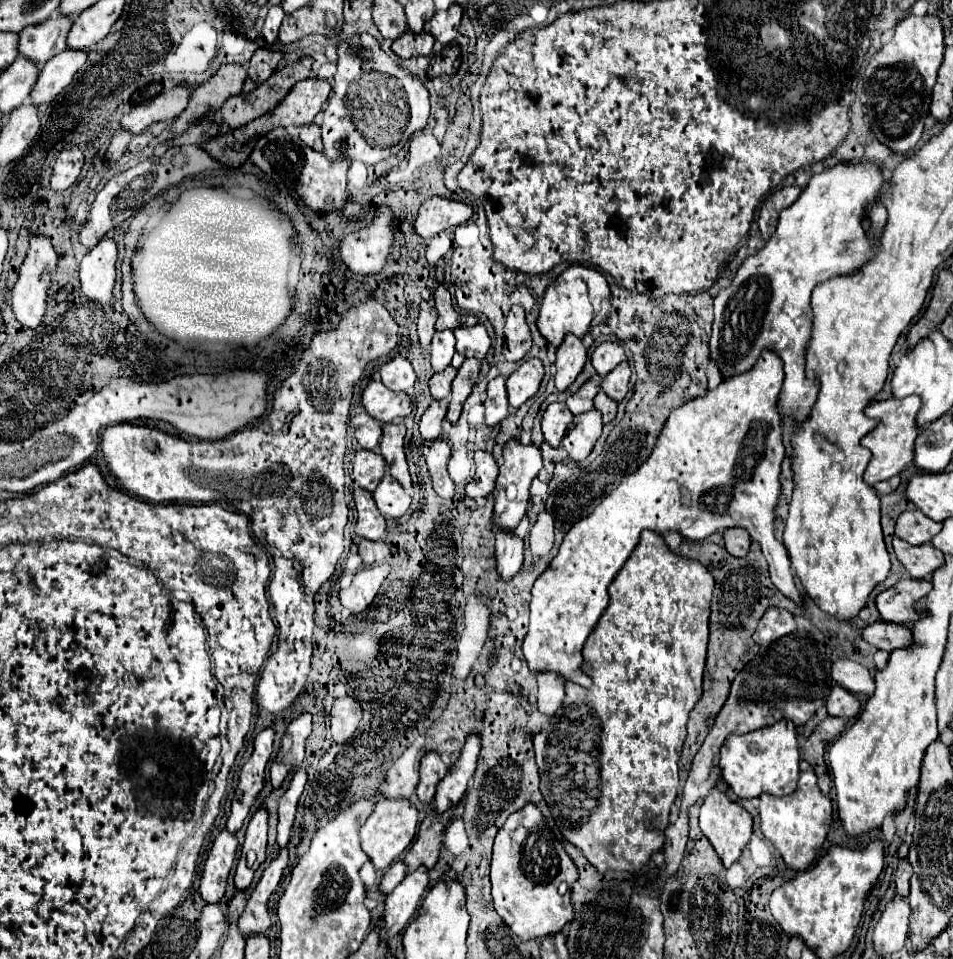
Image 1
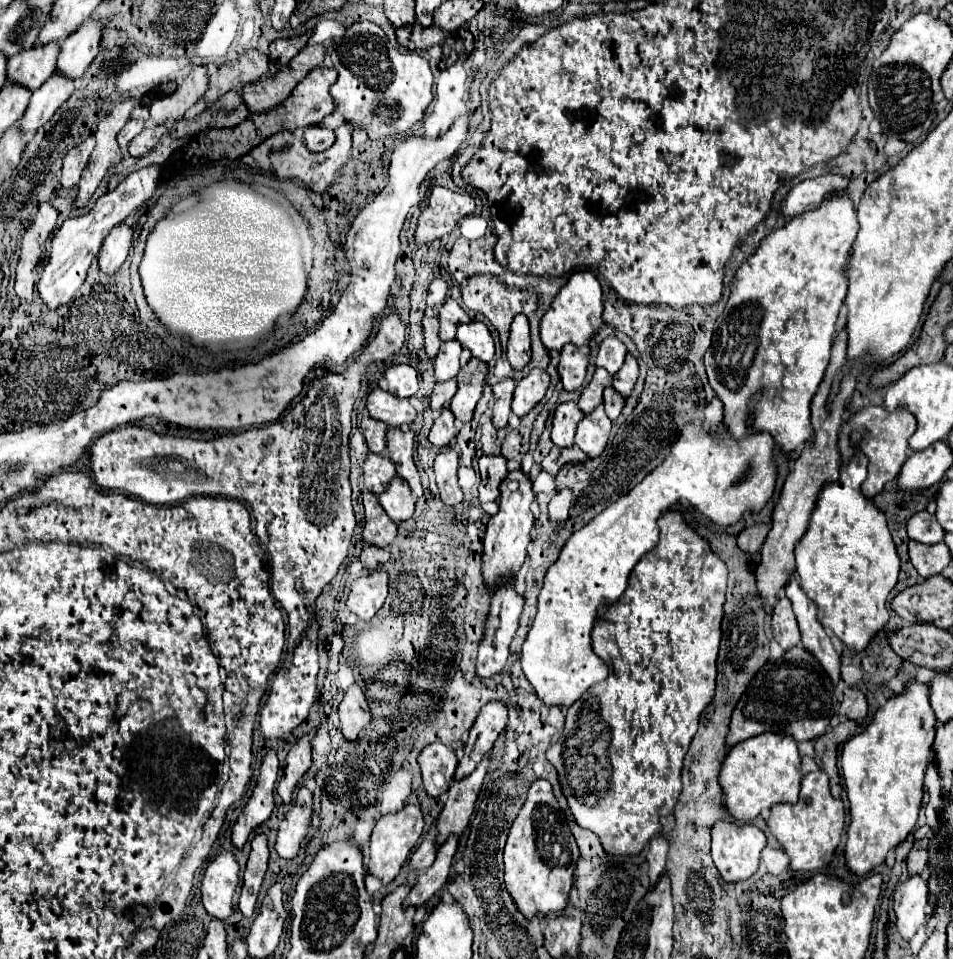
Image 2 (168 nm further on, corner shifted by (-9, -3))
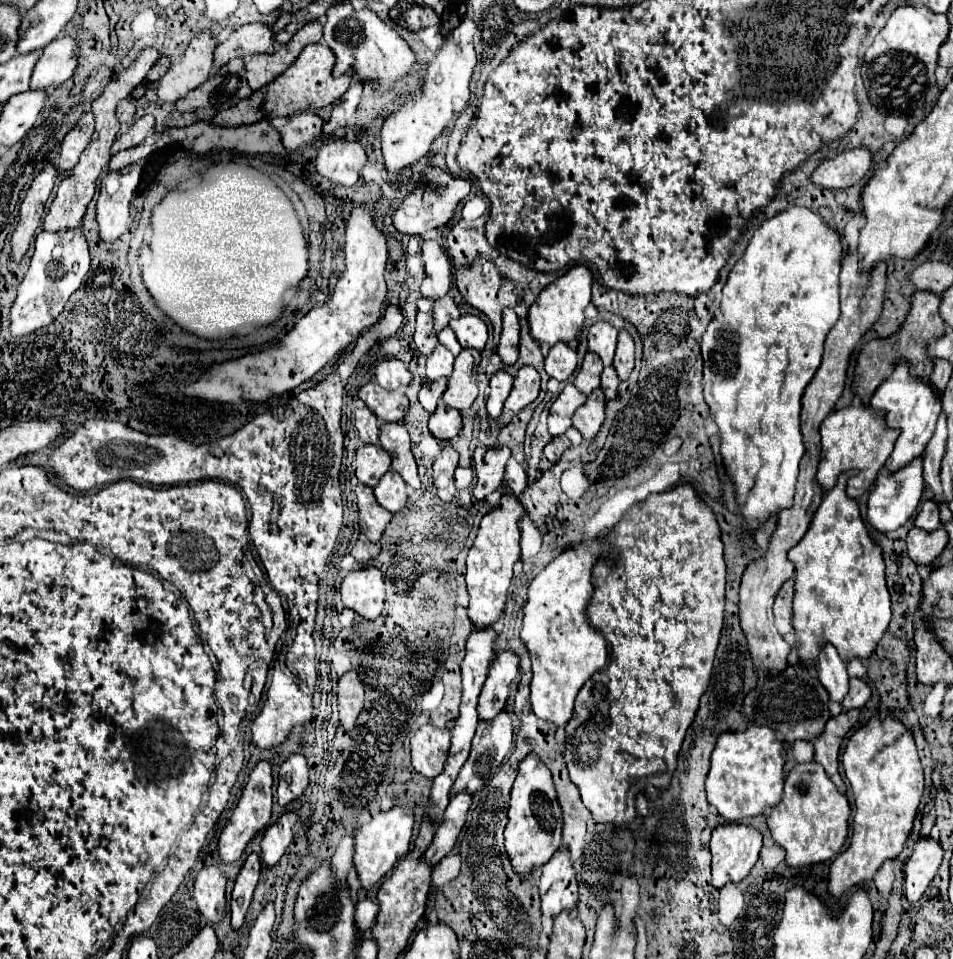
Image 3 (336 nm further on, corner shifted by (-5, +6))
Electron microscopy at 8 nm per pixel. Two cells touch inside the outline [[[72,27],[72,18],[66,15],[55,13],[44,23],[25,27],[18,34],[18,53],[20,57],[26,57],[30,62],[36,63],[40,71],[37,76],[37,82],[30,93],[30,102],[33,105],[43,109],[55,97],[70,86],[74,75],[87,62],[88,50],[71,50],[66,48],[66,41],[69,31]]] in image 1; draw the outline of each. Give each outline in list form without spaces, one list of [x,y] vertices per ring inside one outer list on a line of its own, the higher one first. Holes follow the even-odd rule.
[[[55,13],[44,23],[25,27],[18,34],[18,53],[30,62],[36,63],[37,68],[65,51],[66,41],[72,27],[72,18]]]
[[[65,48],[61,54],[49,59],[37,76],[37,82],[30,93],[30,102],[43,109],[55,97],[70,86],[74,75],[87,62],[88,50],[71,50]]]

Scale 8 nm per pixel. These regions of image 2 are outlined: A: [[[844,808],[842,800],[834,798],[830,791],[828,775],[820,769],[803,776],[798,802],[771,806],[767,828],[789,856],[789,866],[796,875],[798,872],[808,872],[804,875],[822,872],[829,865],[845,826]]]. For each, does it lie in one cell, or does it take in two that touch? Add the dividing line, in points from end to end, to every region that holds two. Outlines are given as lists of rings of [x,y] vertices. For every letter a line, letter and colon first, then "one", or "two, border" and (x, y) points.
A: one

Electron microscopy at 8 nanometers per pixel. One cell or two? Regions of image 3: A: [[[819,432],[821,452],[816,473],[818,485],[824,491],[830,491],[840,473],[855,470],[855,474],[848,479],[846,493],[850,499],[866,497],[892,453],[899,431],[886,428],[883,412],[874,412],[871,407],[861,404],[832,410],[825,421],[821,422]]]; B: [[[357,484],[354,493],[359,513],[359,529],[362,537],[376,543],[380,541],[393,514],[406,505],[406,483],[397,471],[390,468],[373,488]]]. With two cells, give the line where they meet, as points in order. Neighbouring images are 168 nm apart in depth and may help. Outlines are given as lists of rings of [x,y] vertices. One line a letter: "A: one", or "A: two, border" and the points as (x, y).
A: one
B: two, border (373, 488), (372, 492), (376, 500), (392, 514)

